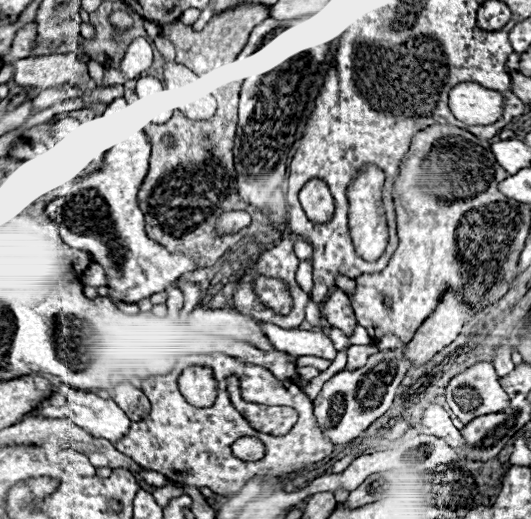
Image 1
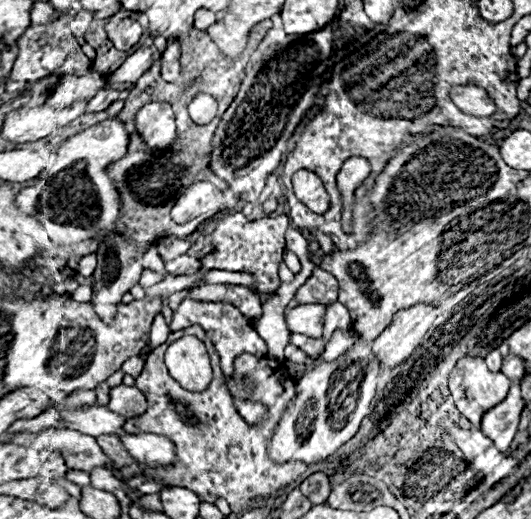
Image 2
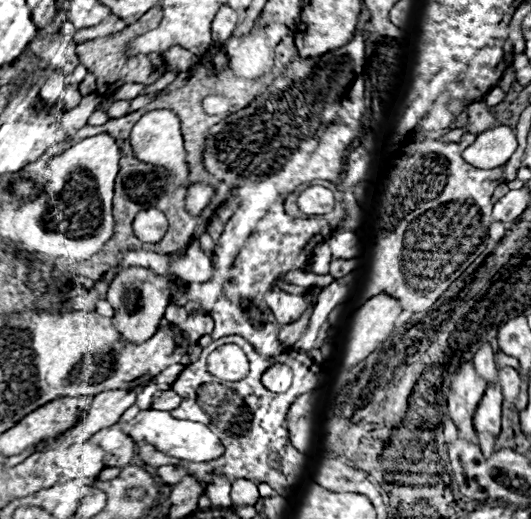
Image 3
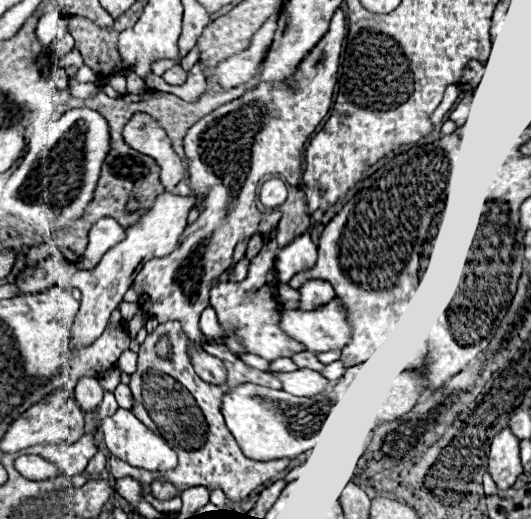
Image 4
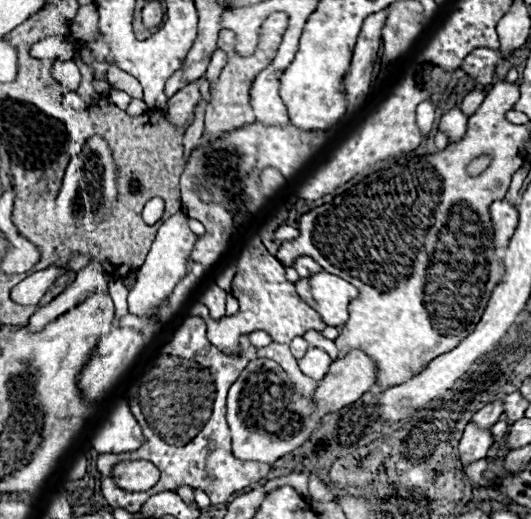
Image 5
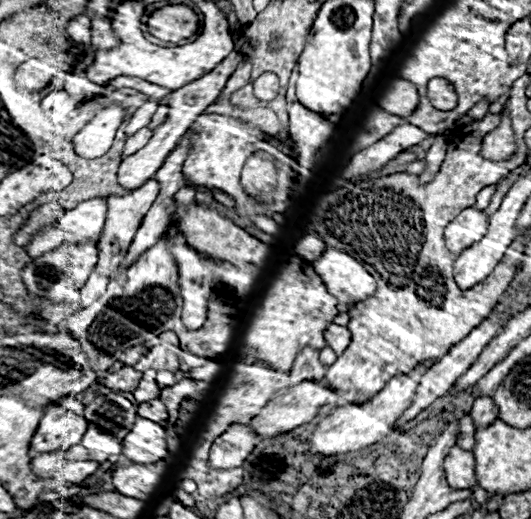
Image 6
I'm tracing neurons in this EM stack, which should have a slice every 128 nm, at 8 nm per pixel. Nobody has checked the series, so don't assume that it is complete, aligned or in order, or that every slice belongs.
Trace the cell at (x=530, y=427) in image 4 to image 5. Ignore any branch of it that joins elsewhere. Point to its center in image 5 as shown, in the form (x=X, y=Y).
(x=486, y=418)

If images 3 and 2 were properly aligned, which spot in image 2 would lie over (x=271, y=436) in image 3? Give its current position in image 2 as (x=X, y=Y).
(x=238, y=454)

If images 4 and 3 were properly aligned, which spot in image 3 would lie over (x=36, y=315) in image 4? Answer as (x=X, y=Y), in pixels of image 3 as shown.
(x=54, y=327)

